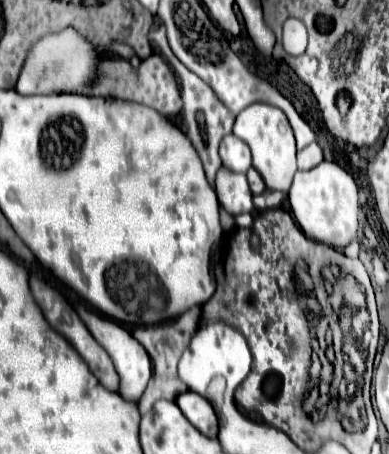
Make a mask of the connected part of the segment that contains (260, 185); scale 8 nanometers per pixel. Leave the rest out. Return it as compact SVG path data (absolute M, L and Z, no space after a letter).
M250 169L250 171L246 173L246 177L248 177L250 191L252 191L254 195L258 195L258 193L262 193L262 191L266 189L266 185L264 185L264 181L262 181L262 177L260 177L260 173L258 173L256 169Z

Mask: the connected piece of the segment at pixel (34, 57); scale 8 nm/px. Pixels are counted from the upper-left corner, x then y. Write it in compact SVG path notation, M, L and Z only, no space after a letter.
M72 27L42 37L30 49L30 55L20 71L16 91L20 95L52 95L62 89L78 89L96 77L98 53L92 43L82 39Z

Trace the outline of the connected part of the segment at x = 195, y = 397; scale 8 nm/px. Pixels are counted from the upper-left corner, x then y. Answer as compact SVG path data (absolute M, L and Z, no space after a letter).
M186 391L184 395L178 397L178 407L184 413L184 417L206 437L216 437L218 435L218 417L214 413L214 407L208 403L198 393Z

